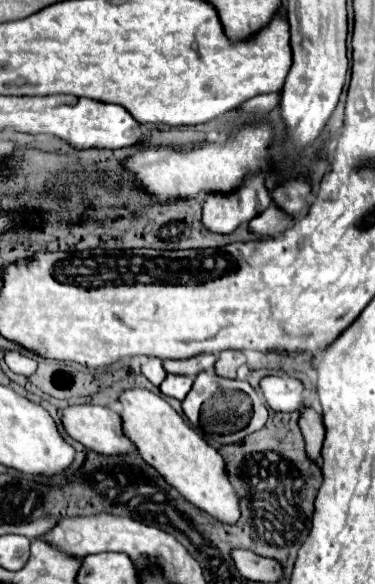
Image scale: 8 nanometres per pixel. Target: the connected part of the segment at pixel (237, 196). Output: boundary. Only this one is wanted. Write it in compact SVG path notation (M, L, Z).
M248 180L248 184L236 188L232 196L206 196L202 222L212 232L230 234L242 222L250 222L268 206L270 196L264 180Z

